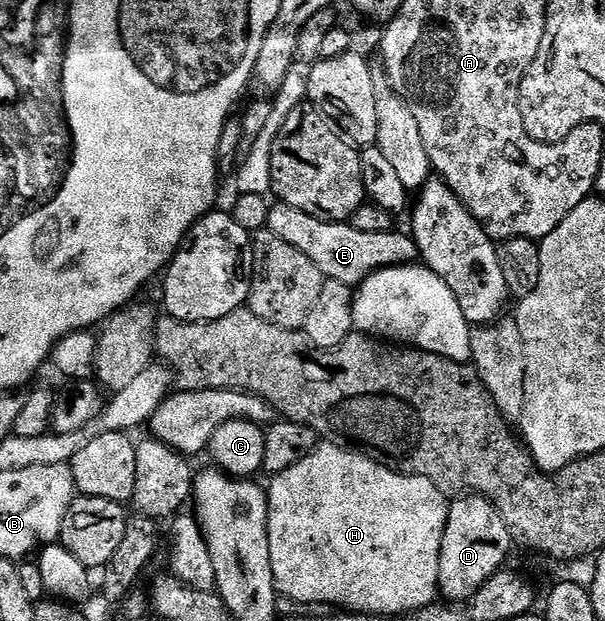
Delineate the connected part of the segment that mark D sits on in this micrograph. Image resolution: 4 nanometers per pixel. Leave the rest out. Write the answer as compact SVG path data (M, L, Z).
M463 495L449 502L440 547L438 592L447 602L465 603L493 573L507 564L512 538L504 519L486 497Z

